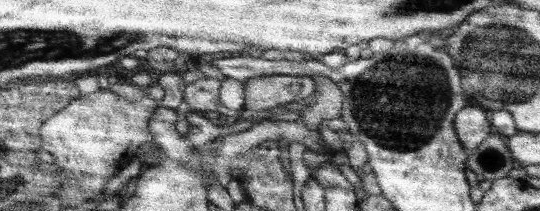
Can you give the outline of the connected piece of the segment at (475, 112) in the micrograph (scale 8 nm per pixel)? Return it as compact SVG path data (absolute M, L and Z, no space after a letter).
M469 104L469 108L463 108L455 120L457 136L467 150L479 148L487 138L495 134L491 112L485 112L483 108L475 106L477 104Z

